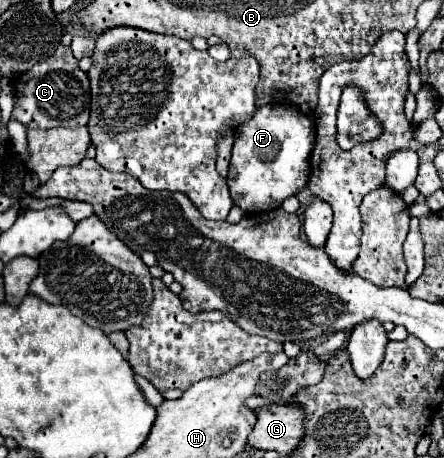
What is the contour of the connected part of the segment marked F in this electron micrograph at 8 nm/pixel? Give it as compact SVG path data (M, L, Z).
M268 104L258 108L256 114L236 130L236 142L232 146L232 160L226 176L232 202L246 212L264 212L280 208L286 198L298 194L310 178L310 152L314 148L314 134L314 120L310 116L302 116L292 106Z

